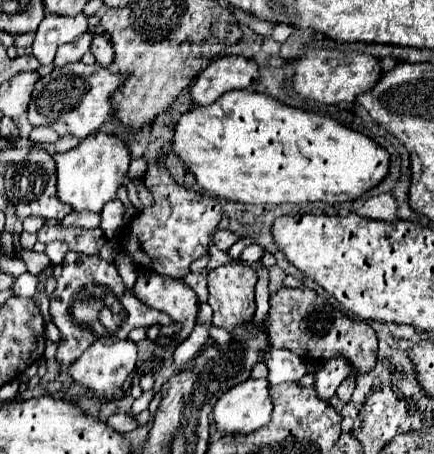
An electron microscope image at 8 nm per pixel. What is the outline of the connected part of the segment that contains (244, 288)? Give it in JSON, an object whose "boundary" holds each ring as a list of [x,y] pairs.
{"boundary":[[[231,261],[207,273],[209,281],[209,305],[213,309],[211,323],[221,329],[233,329],[245,321],[249,321],[255,313],[255,283],[257,275],[249,265],[239,261]]]}

